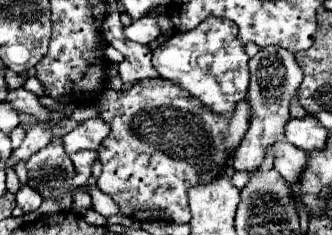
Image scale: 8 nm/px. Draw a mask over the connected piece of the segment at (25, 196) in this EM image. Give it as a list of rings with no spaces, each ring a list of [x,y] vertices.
[[[22,186],[18,190],[18,194],[16,194],[16,206],[22,208],[22,212],[34,212],[34,210],[38,210],[38,206],[42,204],[42,200],[44,198],[36,190],[32,190],[30,186]]]

